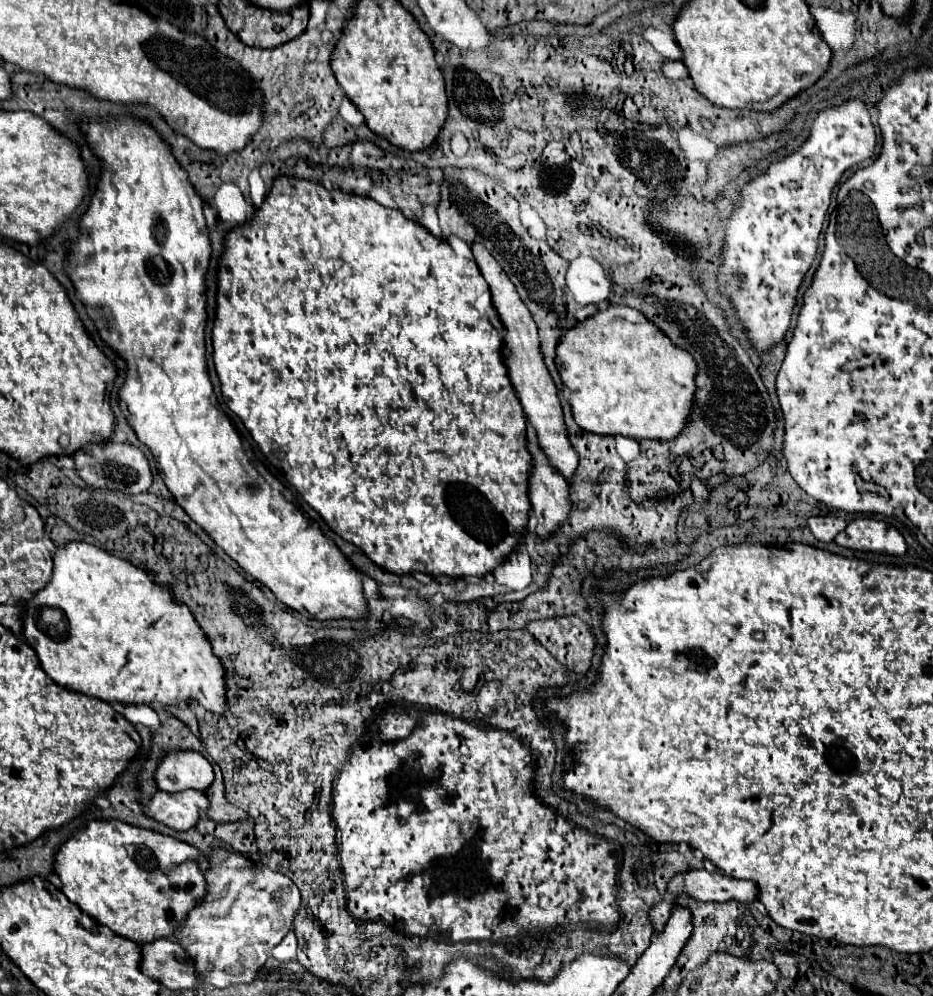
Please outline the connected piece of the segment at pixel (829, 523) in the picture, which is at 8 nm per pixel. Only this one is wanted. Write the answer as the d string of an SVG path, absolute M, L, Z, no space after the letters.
M827 515L827 517L809 517L809 529L821 543L831 543L845 527L847 523L839 517Z

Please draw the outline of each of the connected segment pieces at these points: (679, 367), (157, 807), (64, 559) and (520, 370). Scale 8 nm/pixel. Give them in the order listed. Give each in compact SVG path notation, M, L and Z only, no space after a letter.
M613 307L599 311L583 323L561 335L557 347L557 367L563 383L571 389L571 409L579 427L597 435L623 435L633 439L675 439L687 419L691 419L691 403L695 399L695 379L699 367L695 357L681 347L675 347L655 323L641 311L631 307Z
M195 789L181 793L157 791L151 797L149 807L145 807L145 813L149 817L175 831L189 831L197 827L201 815L207 811L209 811L207 795Z
M73 541L67 547L61 547L61 549L55 551L55 555L53 555L53 579L45 589L35 593L33 599L27 601L23 625L25 625L23 627L25 639L37 651L37 657L41 661L43 671L47 671L47 675L51 679L55 679L55 683L59 683L61 687L67 687L69 691L79 691L83 695L99 697L99 699L105 699L107 703L121 703L121 705L153 705L153 703L159 703L159 705L169 707L169 705L197 701L201 707L205 707L207 711L211 711L215 715L227 713L227 697L225 697L225 693L227 693L227 679L225 679L227 673L225 673L225 667L219 661L219 657L213 653L213 645L207 639L207 633L199 627L199 623L191 615L189 607L185 603L175 601L175 597L171 595L171 589L155 583L143 569L131 565L125 559L113 557L113 555L109 555L107 551L103 551L95 545Z
M479 243L473 245L473 255L475 261L479 265L479 271L483 273L485 281L489 283L491 295L493 295L493 305L507 329L507 339L505 339L505 359L507 359L507 369L509 369L509 379L513 383L513 387L517 389L519 401L523 405L523 411L527 415L527 421L533 425L537 439L539 439L539 447L545 451L547 461L551 461L551 465L569 479L571 483L571 475L575 473L575 467L579 467L579 455L575 455L575 447L571 447L569 435L567 435L567 427L563 421L563 409L561 409L561 401L559 401L559 391L549 375L547 365L543 363L543 353L539 347L539 335L537 335L537 325L529 313L529 309L521 303L513 283L507 279L505 271L499 267L499 263L489 255L489 251L485 247L479 247Z

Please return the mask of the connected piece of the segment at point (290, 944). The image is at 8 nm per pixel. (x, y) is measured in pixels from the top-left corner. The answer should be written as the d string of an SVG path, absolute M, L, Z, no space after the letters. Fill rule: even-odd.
M289 931L287 937L273 949L273 957L279 963L289 963L289 961L297 959L297 939L295 939L293 931Z

